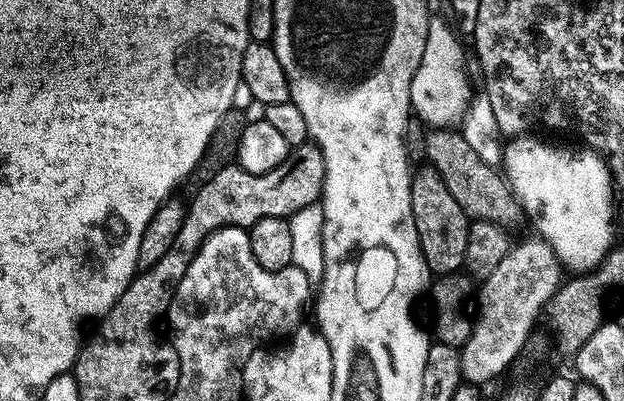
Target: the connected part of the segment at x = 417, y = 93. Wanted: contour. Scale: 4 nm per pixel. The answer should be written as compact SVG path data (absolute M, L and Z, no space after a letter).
M436 17L429 20L422 62L411 80L410 99L413 112L423 124L434 129L449 128L454 122L457 124L467 112L474 95L466 71L464 49L459 41L461 38L452 27L451 29L446 22Z

